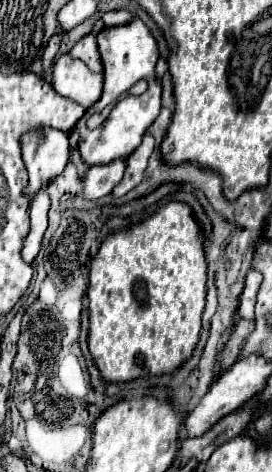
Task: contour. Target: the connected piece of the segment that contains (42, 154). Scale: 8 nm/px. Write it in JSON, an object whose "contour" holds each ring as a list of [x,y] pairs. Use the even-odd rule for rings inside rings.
{"contour":[[[40,129],[22,139],[22,159],[30,175],[26,195],[34,193],[48,185],[56,175],[60,175],[70,157],[68,133],[54,129]]]}

